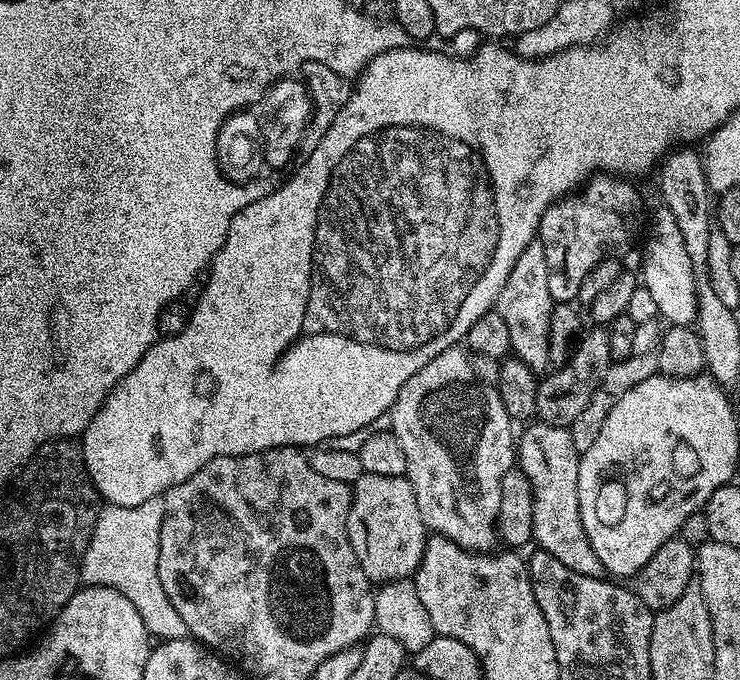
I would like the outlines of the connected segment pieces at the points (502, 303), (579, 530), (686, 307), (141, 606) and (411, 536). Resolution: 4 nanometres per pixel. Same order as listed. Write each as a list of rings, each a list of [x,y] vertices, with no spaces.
[[[539,238],[530,242],[521,257],[510,270],[510,278],[506,278],[506,286],[498,294],[494,311],[506,318],[506,327],[510,329],[510,342],[515,359],[526,362],[530,370],[537,374],[549,371],[548,360],[552,356],[552,347],[548,345],[552,310],[554,301],[550,294],[550,270],[546,270],[546,250]]]
[[[532,422],[516,446],[518,467],[530,478],[534,494],[534,530],[532,539],[539,551],[554,554],[558,562],[578,570],[578,574],[603,577],[605,575],[590,538],[582,526],[582,514],[578,508],[578,466],[581,453],[574,446],[574,438],[567,428]]]
[[[657,207],[656,217],[652,220],[652,233],[648,236],[648,245],[644,248],[644,280],[642,276],[642,287],[650,290],[657,304],[660,316],[669,325],[687,324],[689,326],[697,323],[696,319],[696,275],[690,262],[690,254],[686,252],[686,241],[682,238],[682,229],[678,227],[678,222],[674,214],[666,207]]]
[[[160,498],[129,508],[113,504],[101,507],[96,513],[96,525],[84,560],[80,563],[80,579],[85,585],[113,588],[130,598],[134,610],[142,614],[149,637],[160,642],[188,636],[186,622],[182,622],[178,610],[170,606],[170,598],[166,598],[166,590],[162,590],[162,582],[158,579],[158,542],[163,517],[164,501]]]
[[[365,472],[352,485],[352,505],[348,515],[348,537],[358,562],[373,585],[407,580],[422,562],[426,529],[414,498],[414,486],[407,475],[387,476]]]

